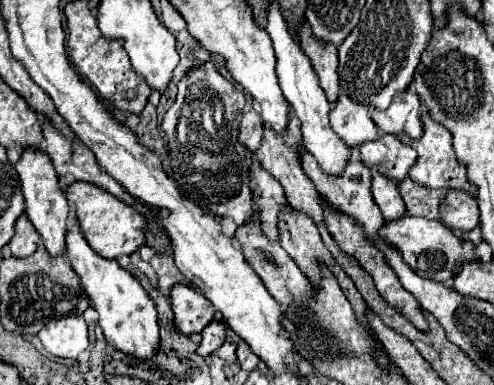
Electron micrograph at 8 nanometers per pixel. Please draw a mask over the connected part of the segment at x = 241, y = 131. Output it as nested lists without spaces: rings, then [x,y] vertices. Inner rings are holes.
[[[250,110],[250,112],[244,112],[242,114],[240,126],[238,126],[238,140],[250,152],[256,152],[256,148],[260,146],[262,126],[264,126],[264,122],[260,120],[260,114],[258,112]]]

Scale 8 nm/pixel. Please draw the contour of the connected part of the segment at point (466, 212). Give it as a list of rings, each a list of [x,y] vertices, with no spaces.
[[[450,190],[442,208],[440,216],[444,224],[452,230],[472,230],[478,226],[478,202],[472,194],[462,190]]]

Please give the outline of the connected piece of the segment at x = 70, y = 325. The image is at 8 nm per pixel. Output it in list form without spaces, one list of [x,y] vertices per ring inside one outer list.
[[[60,318],[48,322],[40,332],[38,338],[42,346],[58,356],[58,358],[72,358],[76,360],[80,352],[88,348],[88,330],[84,318]]]

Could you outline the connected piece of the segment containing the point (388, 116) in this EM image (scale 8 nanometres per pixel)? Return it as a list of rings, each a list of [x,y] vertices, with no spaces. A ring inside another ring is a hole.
[[[410,90],[398,92],[396,100],[392,100],[386,110],[372,110],[372,120],[384,134],[408,134],[410,138],[422,136],[420,100]]]

